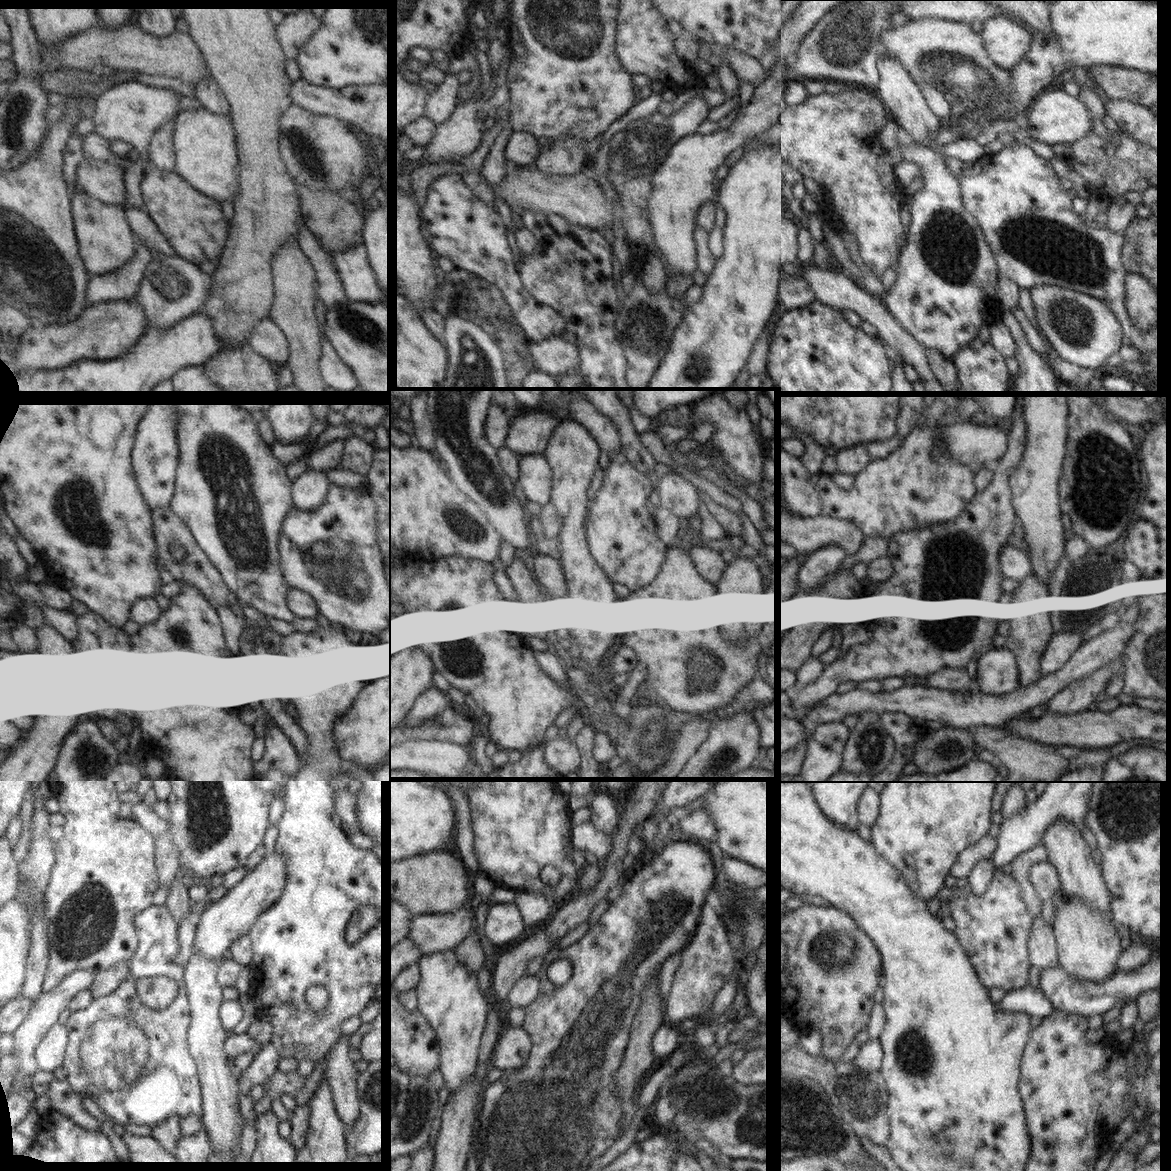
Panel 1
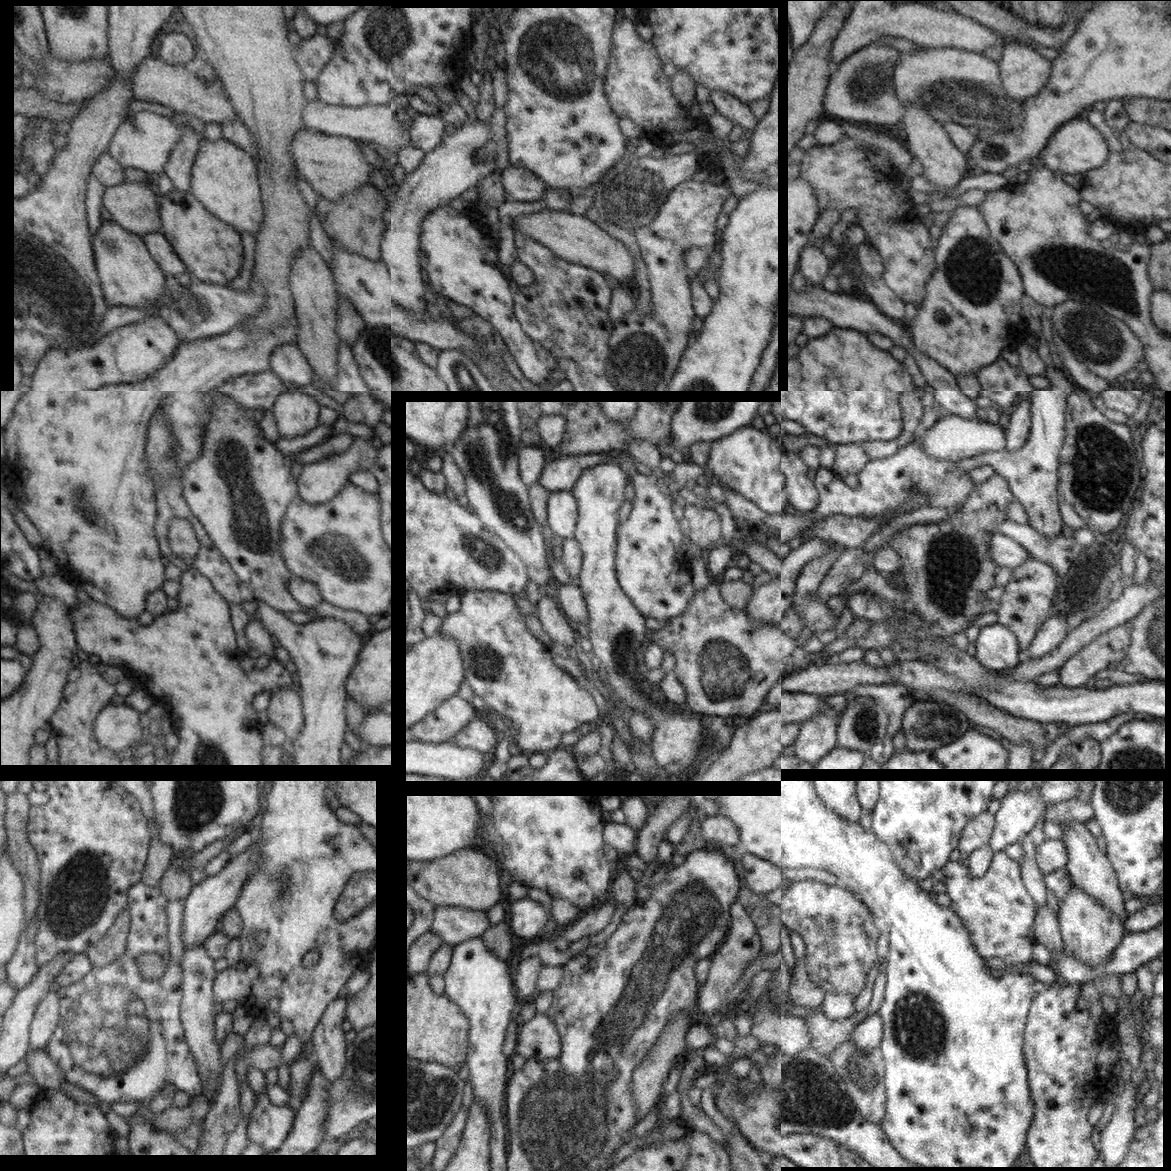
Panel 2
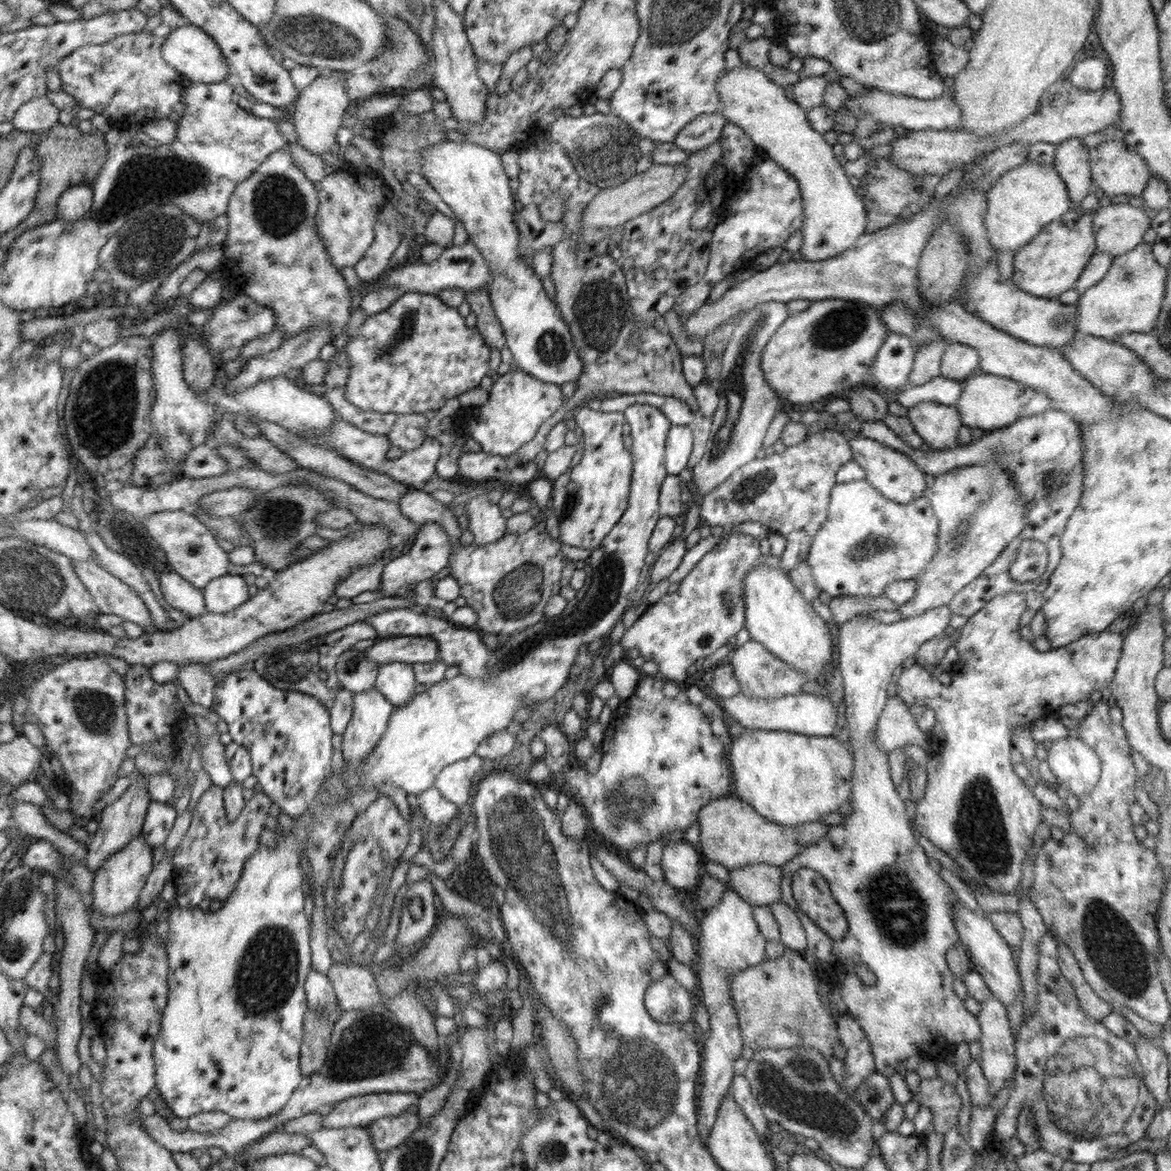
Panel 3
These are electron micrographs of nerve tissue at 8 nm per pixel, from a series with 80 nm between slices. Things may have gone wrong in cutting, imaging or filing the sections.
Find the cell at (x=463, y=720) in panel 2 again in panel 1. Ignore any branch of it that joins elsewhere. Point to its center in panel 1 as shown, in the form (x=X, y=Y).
(x=431, y=703)

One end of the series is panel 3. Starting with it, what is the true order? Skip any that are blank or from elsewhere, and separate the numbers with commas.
3, 2, 1

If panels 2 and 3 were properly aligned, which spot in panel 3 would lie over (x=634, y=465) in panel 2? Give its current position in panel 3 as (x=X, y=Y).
(x=622, y=405)

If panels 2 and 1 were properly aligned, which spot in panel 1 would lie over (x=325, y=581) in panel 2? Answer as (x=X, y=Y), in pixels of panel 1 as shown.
(x=321, y=591)

